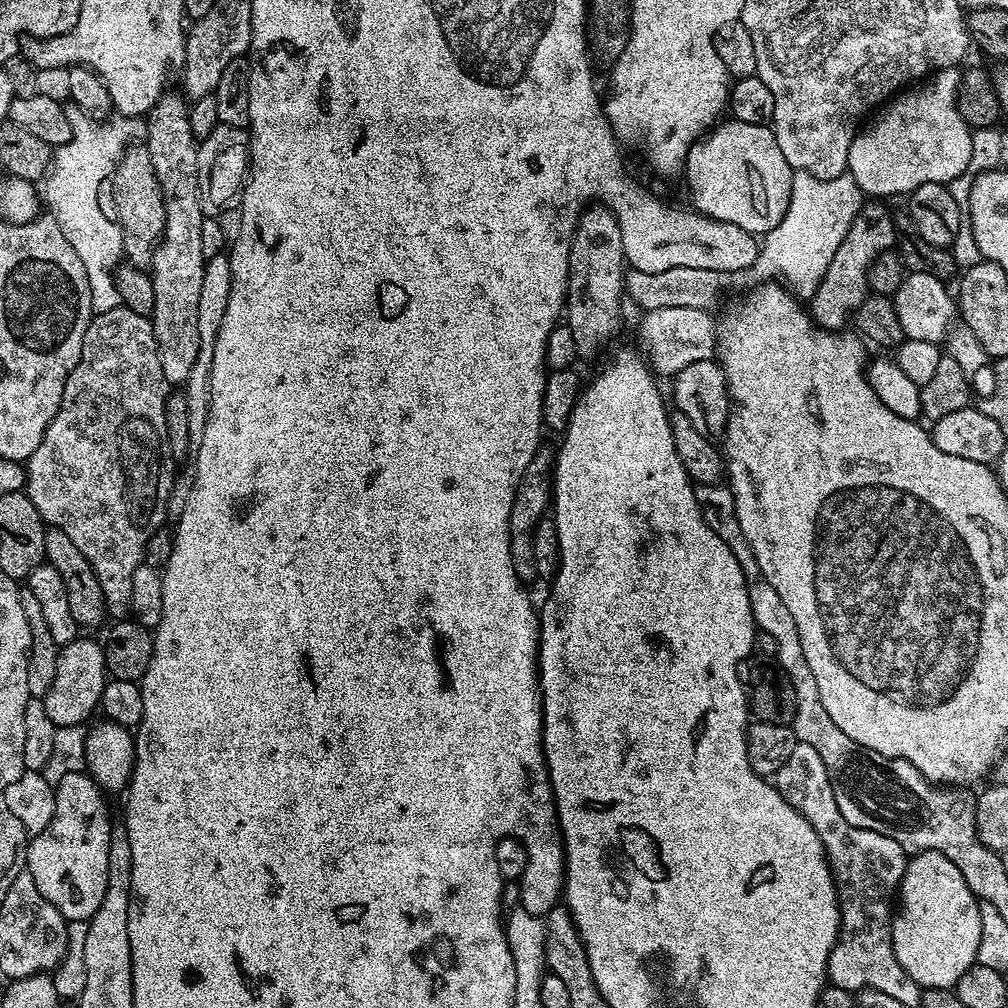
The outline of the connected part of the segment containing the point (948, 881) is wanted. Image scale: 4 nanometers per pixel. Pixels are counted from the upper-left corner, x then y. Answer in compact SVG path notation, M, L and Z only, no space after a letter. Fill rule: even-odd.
M917 852L911 857L898 885L898 907L894 912L892 922L892 945L894 946L894 954L898 958L898 962L902 962L902 970L906 970L906 974L910 974L910 978L914 978L914 982L920 984L921 989L927 988L949 988L951 989L958 982L958 978L962 978L962 974L966 974L966 970L976 963L976 951L978 950L978 942L982 938L982 904L981 901L970 890L970 886L966 886L966 878L962 874L962 870L958 866L954 866L954 862L950 862L950 858L946 858L940 852Z

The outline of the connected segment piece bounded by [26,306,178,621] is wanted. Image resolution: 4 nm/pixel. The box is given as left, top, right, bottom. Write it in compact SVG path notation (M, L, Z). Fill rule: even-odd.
M123 306L95 313L92 321L88 324L86 338L82 338L82 354L78 358L78 366L74 366L74 370L66 378L66 386L62 390L62 402L58 406L58 414L54 414L38 450L34 450L34 454L26 462L26 491L29 498L34 502L34 506L38 506L38 514L43 518L45 525L60 528L62 534L66 534L66 538L70 538L70 542L74 542L74 546L78 546L82 558L86 558L86 562L90 562L90 566L98 578L98 586L102 586L105 613L113 621L125 619L131 613L130 593L134 583L134 570L138 570L138 566L144 563L147 544L152 536L158 530L163 529L164 520L169 519L168 498L178 475L177 457L173 456L168 446L166 402L169 395L170 385L164 381L162 362L158 354L151 319L142 314L136 314L133 310Z

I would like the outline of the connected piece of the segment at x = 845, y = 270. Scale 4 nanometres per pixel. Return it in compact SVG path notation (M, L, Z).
M868 202L860 209L860 215L850 226L846 238L842 238L842 246L834 250L834 258L830 266L826 266L826 274L818 286L818 290L810 301L810 315L817 325L829 330L840 330L855 317L862 302L868 299L868 271L881 252L891 249L897 239L898 231L892 225L892 216L883 208L883 203Z

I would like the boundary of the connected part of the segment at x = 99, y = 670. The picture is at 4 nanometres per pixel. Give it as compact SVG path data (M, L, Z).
M77 638L57 651L56 661L58 670L54 670L54 682L50 682L50 690L42 698L46 706L46 715L57 728L87 725L93 719L92 711L95 713L100 707L102 690L109 679L103 643L99 639Z

